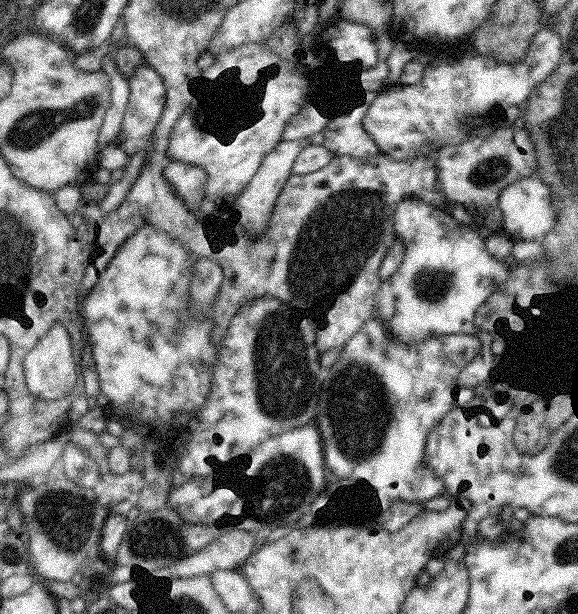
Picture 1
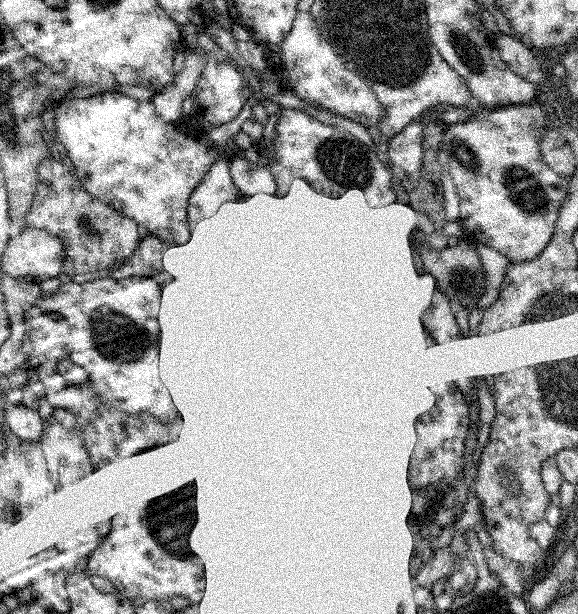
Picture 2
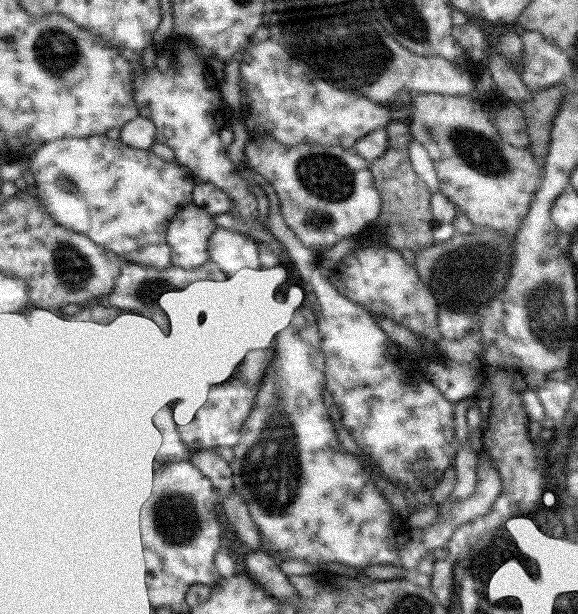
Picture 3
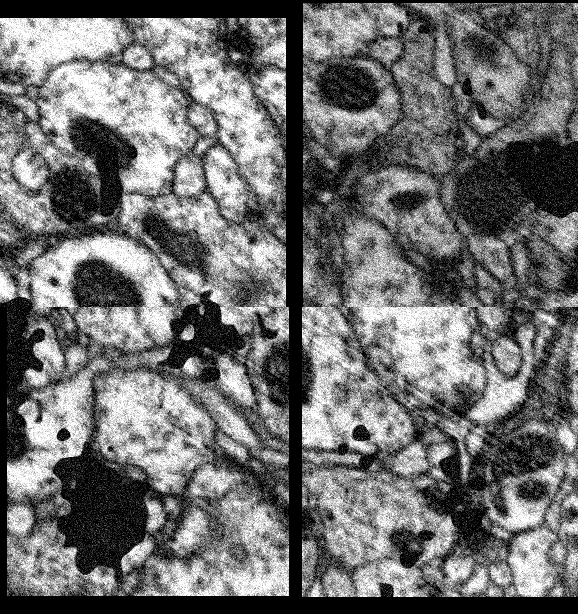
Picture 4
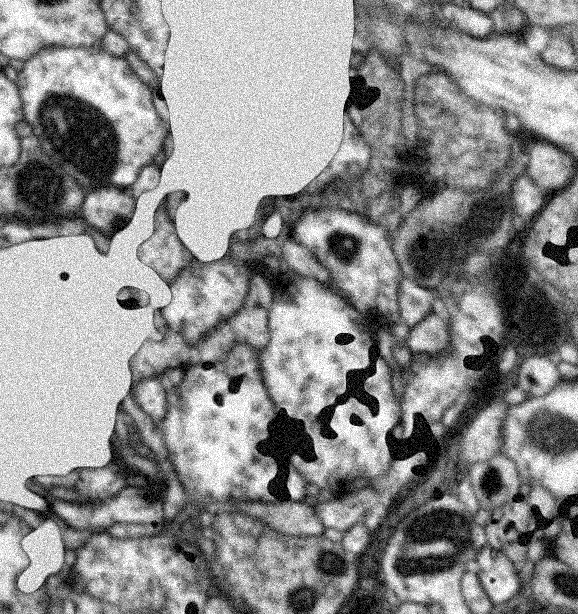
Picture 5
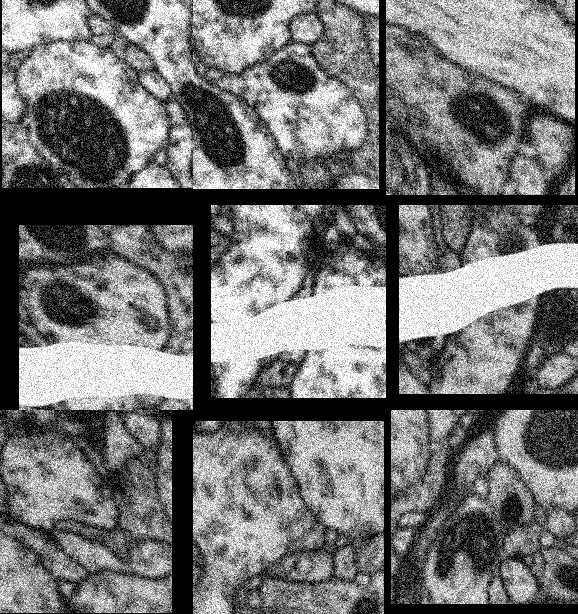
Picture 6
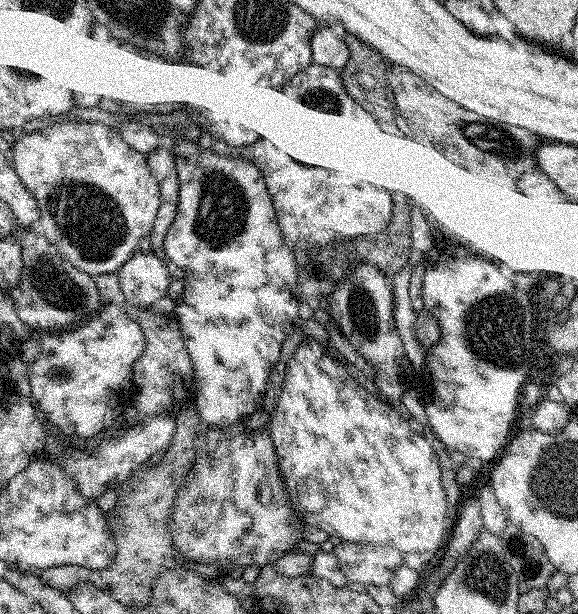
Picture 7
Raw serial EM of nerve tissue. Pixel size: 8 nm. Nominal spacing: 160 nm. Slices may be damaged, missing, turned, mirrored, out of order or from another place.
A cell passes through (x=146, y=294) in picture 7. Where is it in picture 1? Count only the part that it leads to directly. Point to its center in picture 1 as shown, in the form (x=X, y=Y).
(x=345, y=140)

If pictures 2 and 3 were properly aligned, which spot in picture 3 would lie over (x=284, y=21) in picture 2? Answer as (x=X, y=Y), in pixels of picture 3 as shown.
(x=246, y=43)

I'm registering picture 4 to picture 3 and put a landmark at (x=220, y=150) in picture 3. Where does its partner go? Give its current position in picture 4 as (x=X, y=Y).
(x=226, y=73)

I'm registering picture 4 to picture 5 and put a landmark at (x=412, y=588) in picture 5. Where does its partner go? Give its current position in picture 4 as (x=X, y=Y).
(x=518, y=518)

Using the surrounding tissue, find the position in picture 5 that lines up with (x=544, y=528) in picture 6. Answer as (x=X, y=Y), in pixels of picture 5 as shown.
(x=527, y=524)

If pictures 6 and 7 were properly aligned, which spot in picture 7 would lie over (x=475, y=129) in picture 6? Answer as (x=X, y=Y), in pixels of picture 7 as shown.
(x=499, y=159)

